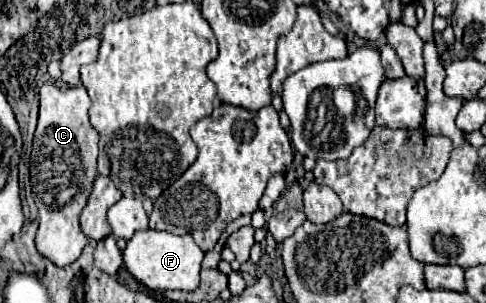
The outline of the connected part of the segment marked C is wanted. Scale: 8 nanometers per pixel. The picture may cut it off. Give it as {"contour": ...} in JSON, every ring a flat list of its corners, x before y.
{"contour":[[46,81,40,87,40,117,30,163,32,195,40,213,36,249,58,267,74,263,88,243,78,223,92,193,98,157,98,131,88,121,88,109,90,97,84,85,60,89,54,81]]}

